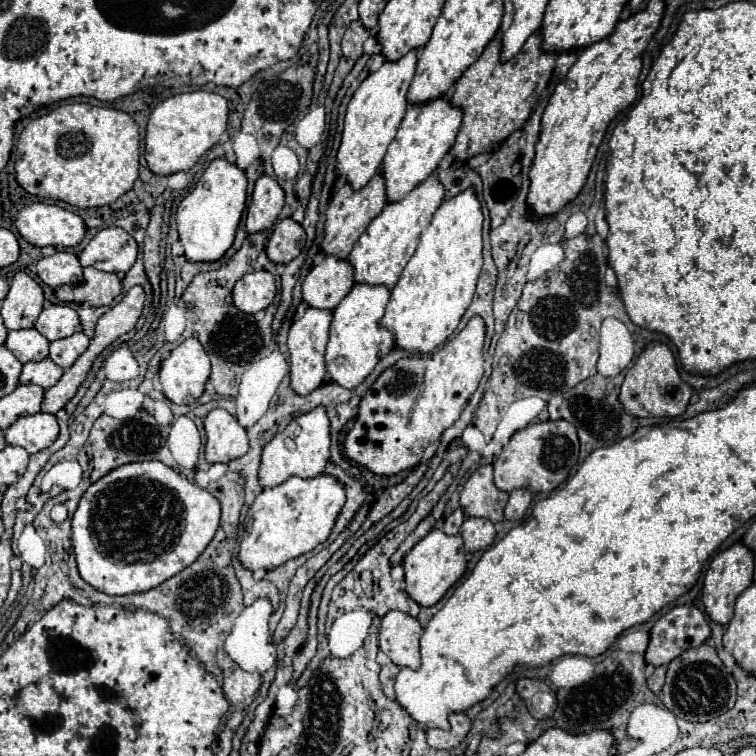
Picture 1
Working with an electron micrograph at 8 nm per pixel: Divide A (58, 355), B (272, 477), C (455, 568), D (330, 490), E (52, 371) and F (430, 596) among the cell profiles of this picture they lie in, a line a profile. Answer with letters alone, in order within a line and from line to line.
A
B
C F
D
E

